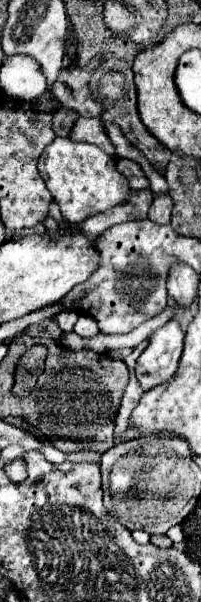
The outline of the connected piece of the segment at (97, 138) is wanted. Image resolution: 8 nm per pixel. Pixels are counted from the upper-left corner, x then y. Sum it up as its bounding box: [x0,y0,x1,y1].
[70,118,116,156]

